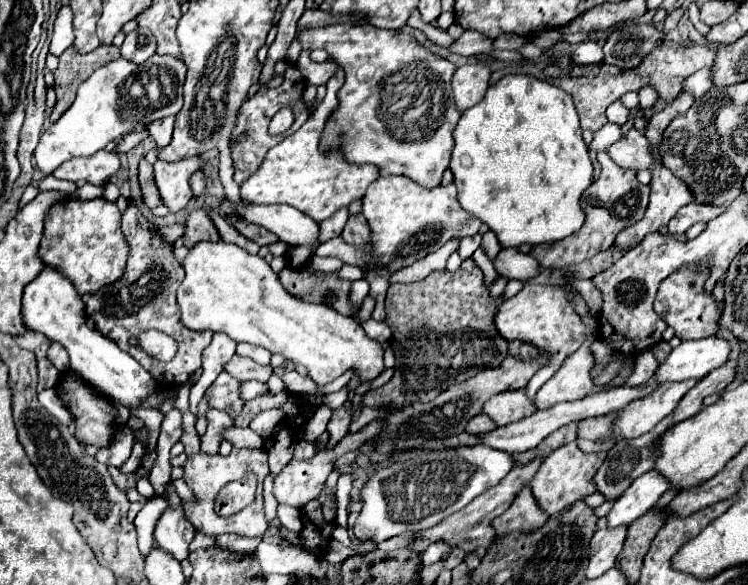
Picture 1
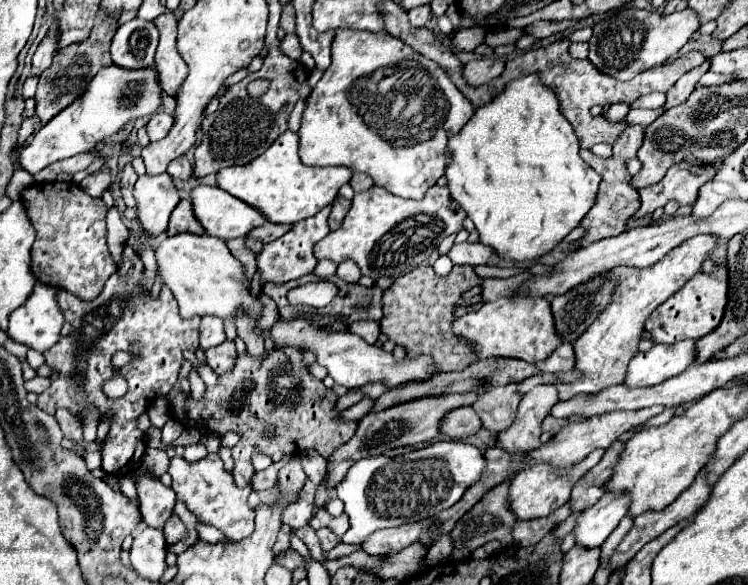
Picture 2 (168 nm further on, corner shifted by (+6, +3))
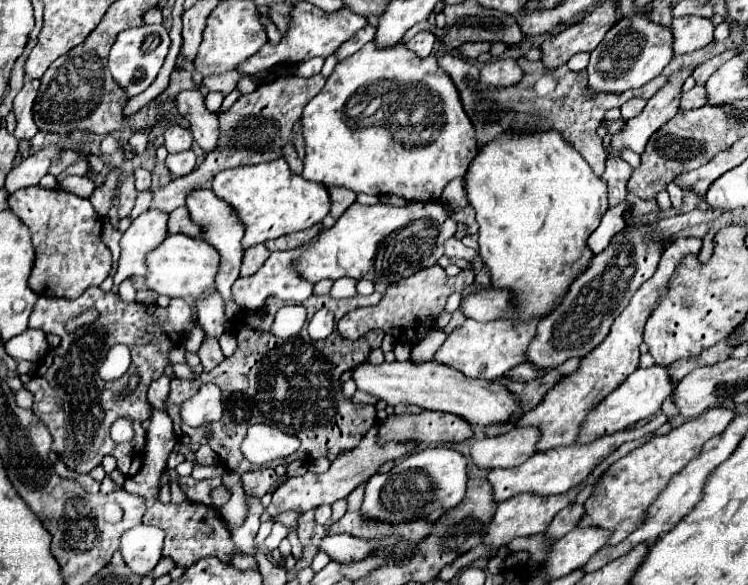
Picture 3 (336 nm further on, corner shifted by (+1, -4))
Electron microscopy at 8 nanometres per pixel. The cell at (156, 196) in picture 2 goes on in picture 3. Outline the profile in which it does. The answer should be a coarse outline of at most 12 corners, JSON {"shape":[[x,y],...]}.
{"shape":[[149,209],[121,237],[115,285],[147,273],[167,239],[169,213]]}

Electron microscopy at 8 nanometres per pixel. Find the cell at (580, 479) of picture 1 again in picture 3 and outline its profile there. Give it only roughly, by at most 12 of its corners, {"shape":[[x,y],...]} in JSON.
{"shape":[[581,485],[559,495],[523,493],[499,503],[485,543],[543,533],[575,503]]}

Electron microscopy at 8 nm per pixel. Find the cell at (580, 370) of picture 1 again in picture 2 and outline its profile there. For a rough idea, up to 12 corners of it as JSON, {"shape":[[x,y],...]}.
{"shape":[[556,386],[532,388],[516,420],[498,434],[508,452],[540,446],[542,420],[558,402]]}

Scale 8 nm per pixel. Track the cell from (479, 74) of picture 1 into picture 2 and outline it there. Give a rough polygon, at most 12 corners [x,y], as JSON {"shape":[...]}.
{"shape":[[476,58],[464,66],[464,80],[472,86],[494,80],[506,64]]}

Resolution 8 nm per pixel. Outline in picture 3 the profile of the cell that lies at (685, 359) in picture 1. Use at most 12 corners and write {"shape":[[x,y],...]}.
{"shape":[[667,365],[633,371],[585,419],[577,443],[629,429],[671,395]]}

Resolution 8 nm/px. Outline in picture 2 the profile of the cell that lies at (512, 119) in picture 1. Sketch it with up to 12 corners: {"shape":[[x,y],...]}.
{"shape":[[538,74],[450,136],[452,198],[526,262],[596,202],[600,174]]}

